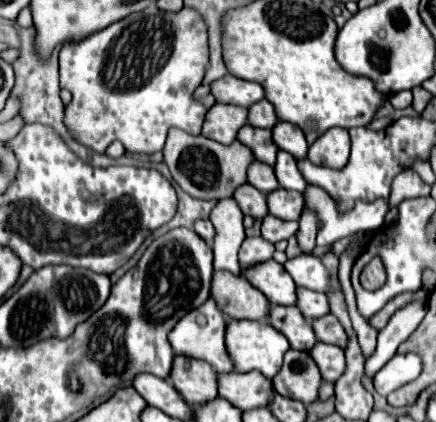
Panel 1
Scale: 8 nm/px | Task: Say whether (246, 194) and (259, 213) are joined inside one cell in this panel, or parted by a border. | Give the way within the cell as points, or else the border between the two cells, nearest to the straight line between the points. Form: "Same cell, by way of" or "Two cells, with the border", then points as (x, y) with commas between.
Same cell, by way of (254, 201)

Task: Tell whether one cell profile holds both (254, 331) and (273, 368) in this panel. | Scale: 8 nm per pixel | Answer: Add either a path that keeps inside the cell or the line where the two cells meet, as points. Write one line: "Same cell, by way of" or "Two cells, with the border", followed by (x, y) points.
Same cell, by way of (253, 351)

